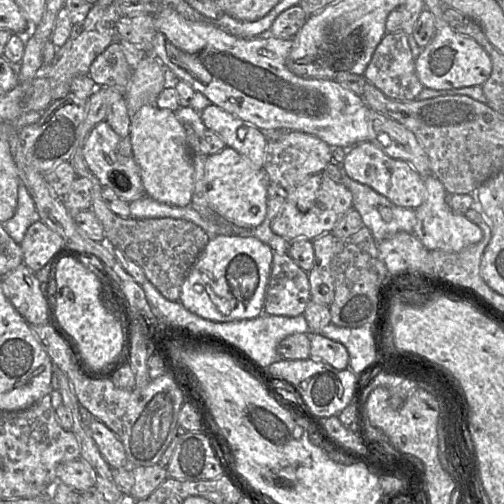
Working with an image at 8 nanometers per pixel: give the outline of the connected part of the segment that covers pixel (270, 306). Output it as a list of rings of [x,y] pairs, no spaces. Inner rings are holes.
[[[273,253],[263,312],[270,315],[288,317],[302,315],[310,300],[311,293],[308,272],[298,267],[287,254],[280,255]]]

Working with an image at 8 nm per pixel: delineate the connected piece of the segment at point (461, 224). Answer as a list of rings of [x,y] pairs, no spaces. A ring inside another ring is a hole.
[[[434,175],[425,178],[426,198],[421,206],[415,209],[416,223],[413,234],[428,250],[441,250],[445,252],[458,252],[468,246],[479,242],[482,230],[464,214],[453,211],[446,201],[448,195],[442,182]]]

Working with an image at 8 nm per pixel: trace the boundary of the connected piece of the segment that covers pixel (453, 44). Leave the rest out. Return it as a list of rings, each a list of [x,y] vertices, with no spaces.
[[[447,24],[438,25],[435,36],[415,58],[415,70],[421,84],[429,89],[448,90],[482,86],[492,71],[488,53],[474,39],[459,34]]]

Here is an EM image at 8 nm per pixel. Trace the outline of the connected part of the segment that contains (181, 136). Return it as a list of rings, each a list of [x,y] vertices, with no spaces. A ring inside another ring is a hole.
[[[145,104],[133,116],[129,132],[133,156],[139,166],[140,175],[146,196],[172,206],[190,205],[193,194],[193,165],[186,141],[184,124],[176,117],[175,112],[161,109],[155,104]]]

